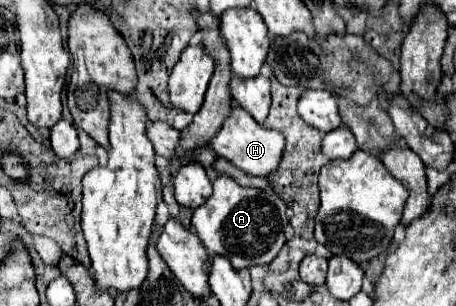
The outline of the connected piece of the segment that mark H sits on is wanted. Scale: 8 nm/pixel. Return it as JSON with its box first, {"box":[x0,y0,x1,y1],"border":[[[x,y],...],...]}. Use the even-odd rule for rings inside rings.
{"box":[210,105,284,177],"border":[[[232,105],[230,115],[222,123],[222,129],[218,131],[218,135],[214,135],[210,139],[210,145],[218,157],[232,161],[236,167],[248,171],[250,175],[268,177],[278,167],[278,161],[280,161],[280,155],[284,149],[284,137],[278,131],[264,129],[238,105]]]}

